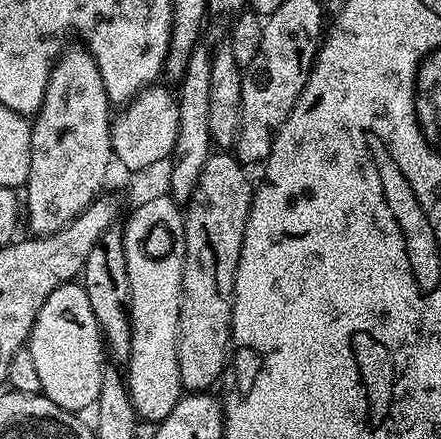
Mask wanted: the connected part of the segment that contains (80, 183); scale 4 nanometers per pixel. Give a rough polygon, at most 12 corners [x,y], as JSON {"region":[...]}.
{"region":[[84,48],[53,63],[31,122],[30,235],[106,189],[111,103]]}

